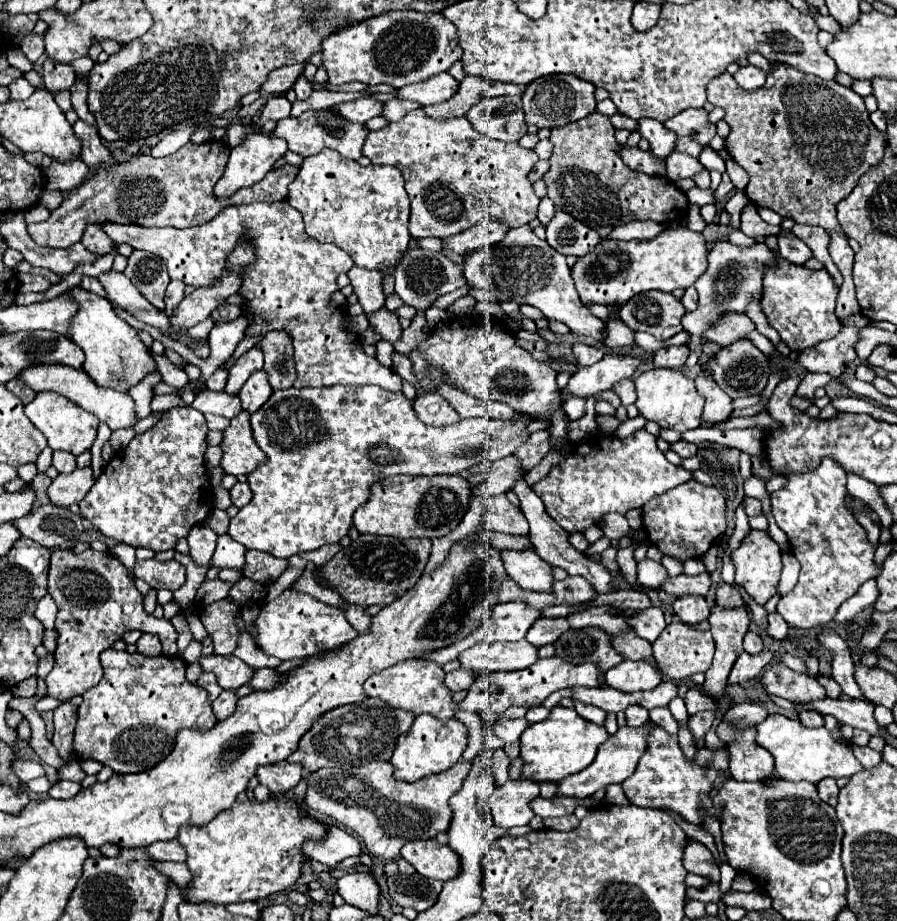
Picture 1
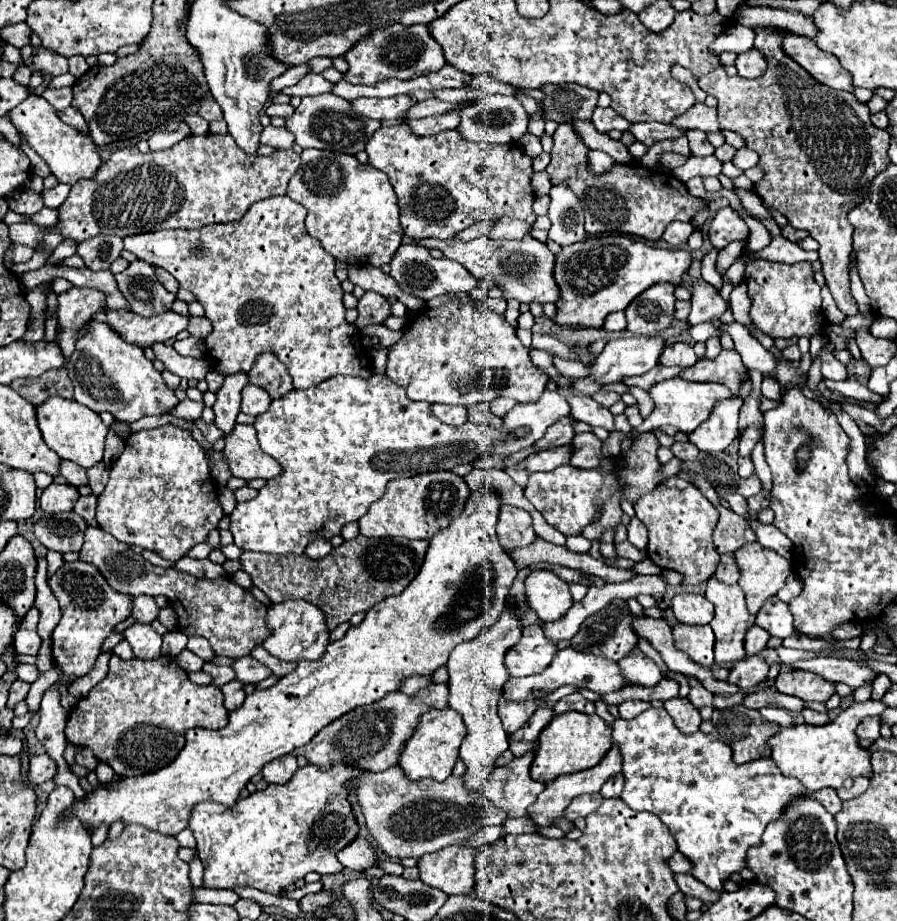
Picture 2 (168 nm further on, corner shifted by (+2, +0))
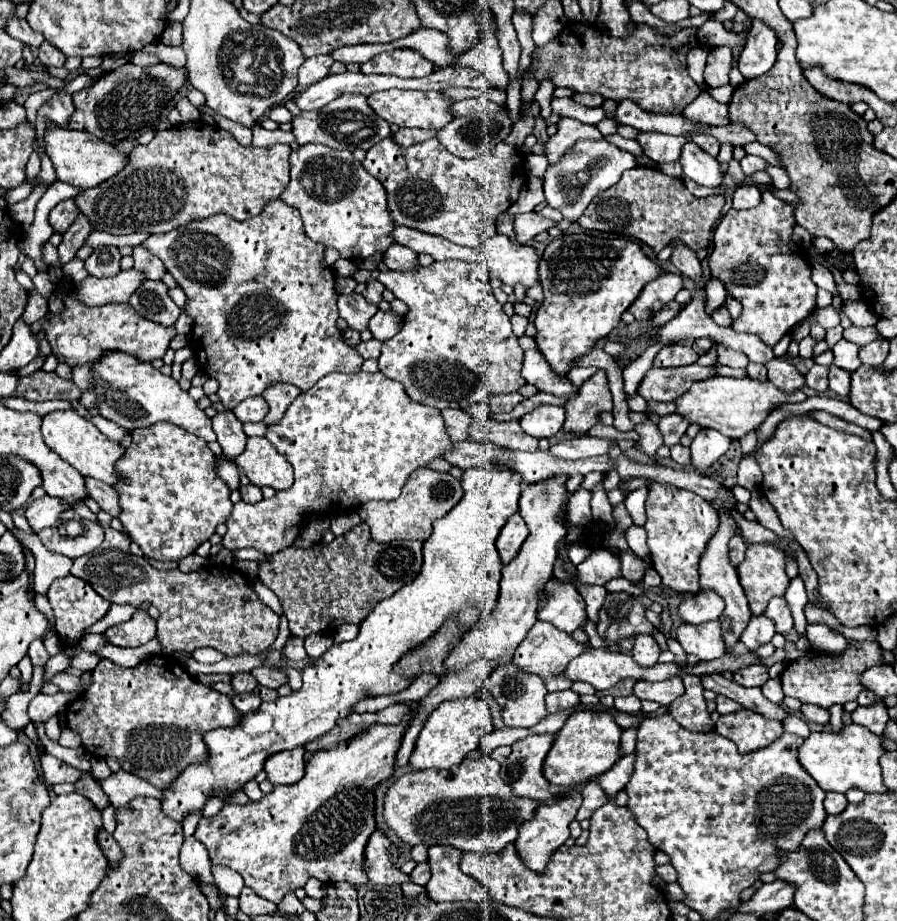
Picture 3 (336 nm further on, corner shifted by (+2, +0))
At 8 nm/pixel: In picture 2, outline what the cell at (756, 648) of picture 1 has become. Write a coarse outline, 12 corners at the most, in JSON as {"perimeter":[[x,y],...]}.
{"perimeter":[[754,624],[746,632],[746,654],[764,650],[770,634]]}

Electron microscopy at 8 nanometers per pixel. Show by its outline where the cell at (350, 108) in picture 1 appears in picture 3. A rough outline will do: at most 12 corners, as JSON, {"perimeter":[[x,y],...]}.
{"perimeter":[[384,90],[370,108],[390,124],[444,128],[452,100],[440,92]]}

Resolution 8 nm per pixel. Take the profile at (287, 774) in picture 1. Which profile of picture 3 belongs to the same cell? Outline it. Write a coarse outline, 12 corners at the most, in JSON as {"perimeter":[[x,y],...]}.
{"perimeter":[[304,748],[278,752],[264,764],[272,784],[304,776]]}

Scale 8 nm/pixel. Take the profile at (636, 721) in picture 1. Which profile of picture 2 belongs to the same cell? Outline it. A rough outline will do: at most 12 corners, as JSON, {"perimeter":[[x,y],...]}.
{"perimeter":[[626,700],[618,706],[620,718],[632,720],[644,710],[648,702]]}

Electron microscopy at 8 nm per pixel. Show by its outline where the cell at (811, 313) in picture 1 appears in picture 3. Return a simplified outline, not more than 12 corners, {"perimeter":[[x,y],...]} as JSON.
{"perimeter":[[764,192],[714,228],[714,278],[766,346],[816,310],[792,206]]}

